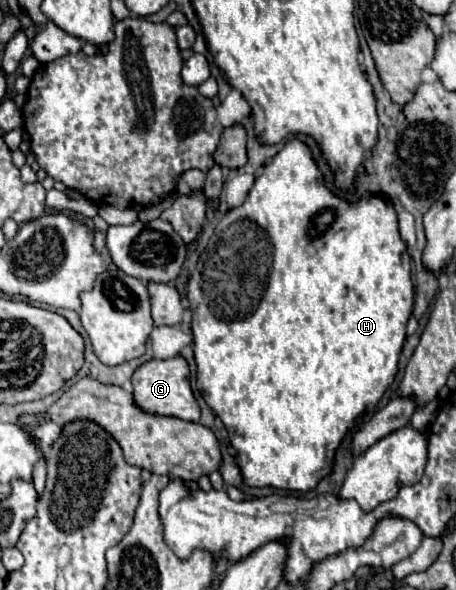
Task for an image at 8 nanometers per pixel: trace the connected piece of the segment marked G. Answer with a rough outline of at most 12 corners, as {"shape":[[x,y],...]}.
{"shape":[[182,356],[150,360],[132,374],[134,404],[198,422]]}

